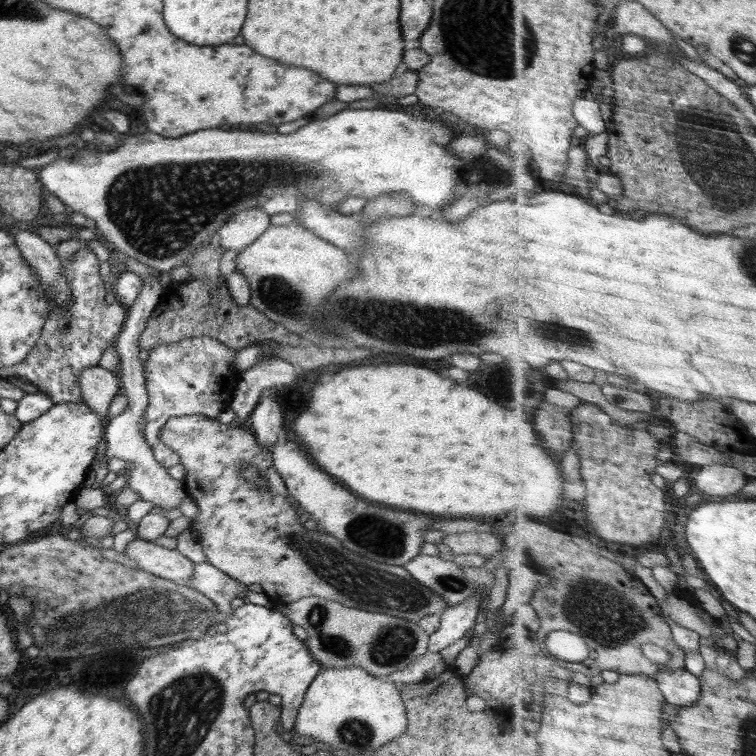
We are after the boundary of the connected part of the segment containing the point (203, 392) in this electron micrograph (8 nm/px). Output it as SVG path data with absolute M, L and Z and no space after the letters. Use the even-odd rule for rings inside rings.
M209 336L185 338L174 344L154 346L149 351L148 359L143 362L149 398L143 433L148 445L154 451L155 459L164 468L176 466L180 457L172 448L163 445L159 437L160 429L172 417L205 415L214 419L228 408L232 400L233 387L241 372L233 365L238 351L238 348L226 346Z

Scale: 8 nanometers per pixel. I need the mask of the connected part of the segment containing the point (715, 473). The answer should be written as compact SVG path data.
M724 465L702 467L693 478L696 478L694 480L696 484L693 486L698 492L704 492L708 496L718 496L718 500L728 500L726 496L738 494L752 480L742 470Z

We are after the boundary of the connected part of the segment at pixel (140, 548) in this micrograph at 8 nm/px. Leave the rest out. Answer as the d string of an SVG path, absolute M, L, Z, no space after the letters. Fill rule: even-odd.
M140 538L126 548L128 558L136 562L136 569L145 570L160 578L187 584L194 574L194 563L176 549L168 549Z

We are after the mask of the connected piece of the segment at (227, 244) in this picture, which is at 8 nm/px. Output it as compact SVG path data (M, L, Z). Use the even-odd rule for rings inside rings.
M258 208L241 210L217 231L220 245L237 253L252 244L270 227L269 214Z

